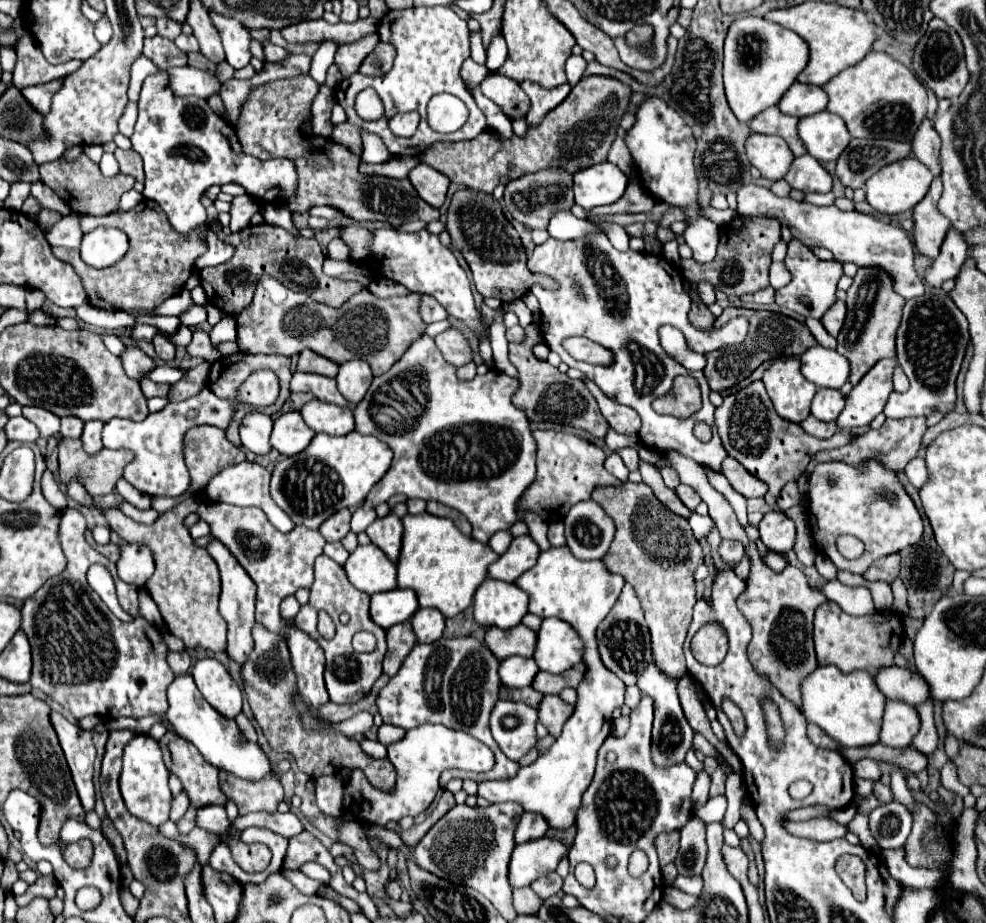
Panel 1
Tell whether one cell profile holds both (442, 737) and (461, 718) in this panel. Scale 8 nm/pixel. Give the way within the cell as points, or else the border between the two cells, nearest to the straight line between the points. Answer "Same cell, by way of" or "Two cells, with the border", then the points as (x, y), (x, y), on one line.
Two cells, with the border (406, 731), (425, 723), (443, 724), (448, 728), (464, 731), (466, 734), (470, 734), (470, 736), (486, 744), (492, 750), (494, 753), (494, 763)

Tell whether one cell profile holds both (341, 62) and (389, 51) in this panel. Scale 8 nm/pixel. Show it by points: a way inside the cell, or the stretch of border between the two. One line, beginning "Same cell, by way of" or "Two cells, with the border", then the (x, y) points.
Two cells, with the border (359, 73), (362, 62), (380, 41)

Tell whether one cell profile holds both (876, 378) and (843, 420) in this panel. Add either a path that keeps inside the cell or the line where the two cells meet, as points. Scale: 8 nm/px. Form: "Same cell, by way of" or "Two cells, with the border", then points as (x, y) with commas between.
Same cell, by way of (846, 416)

